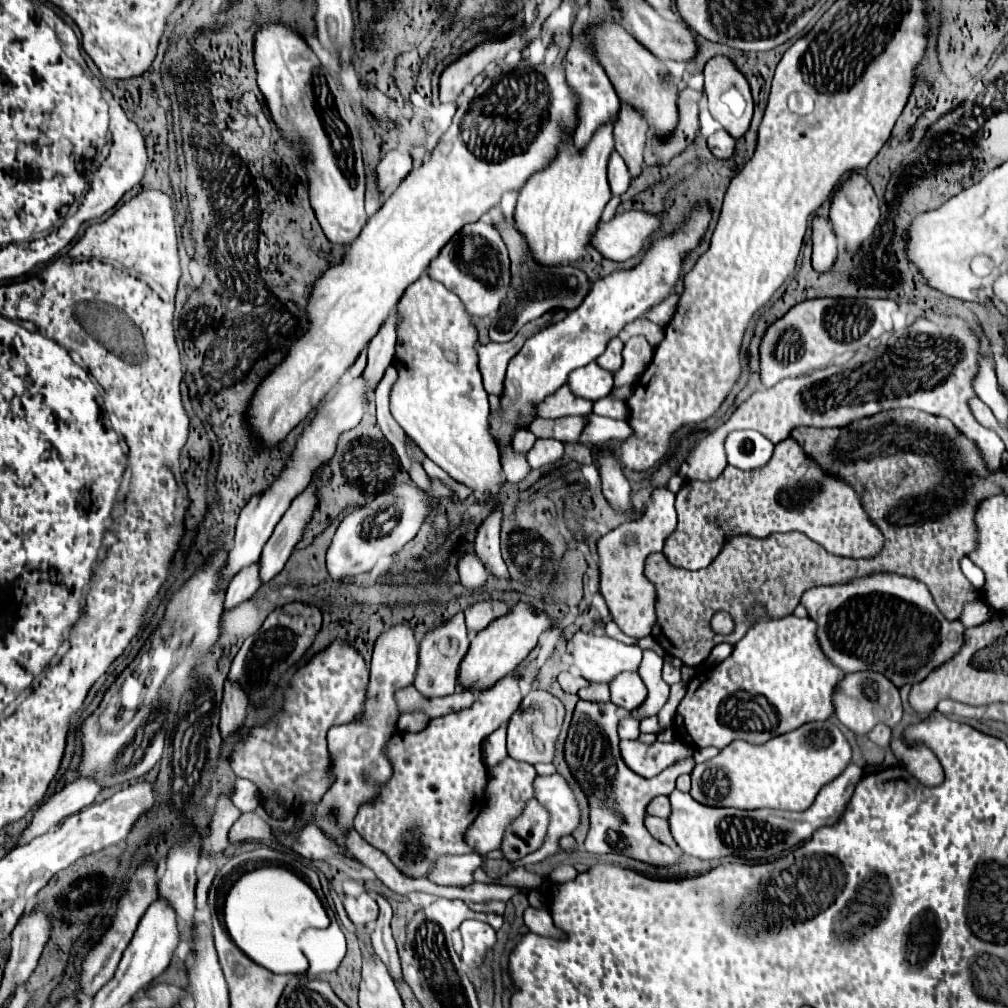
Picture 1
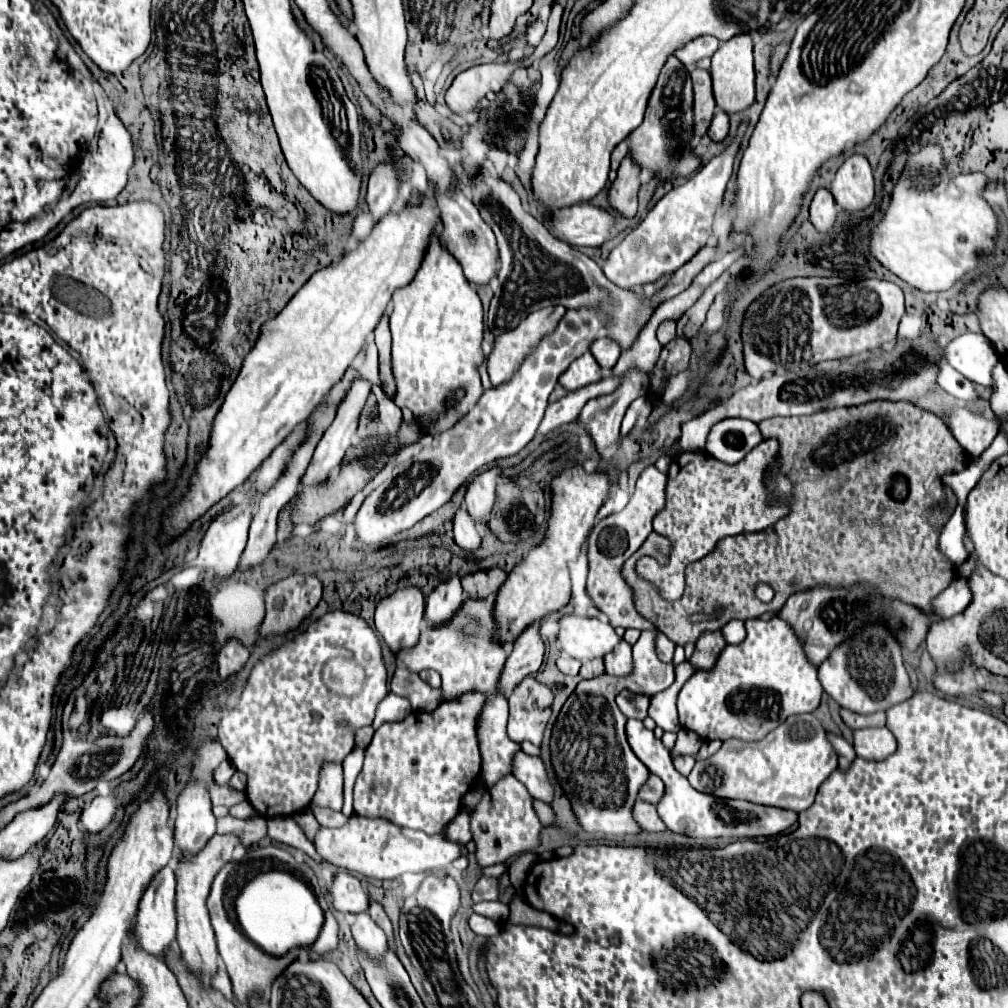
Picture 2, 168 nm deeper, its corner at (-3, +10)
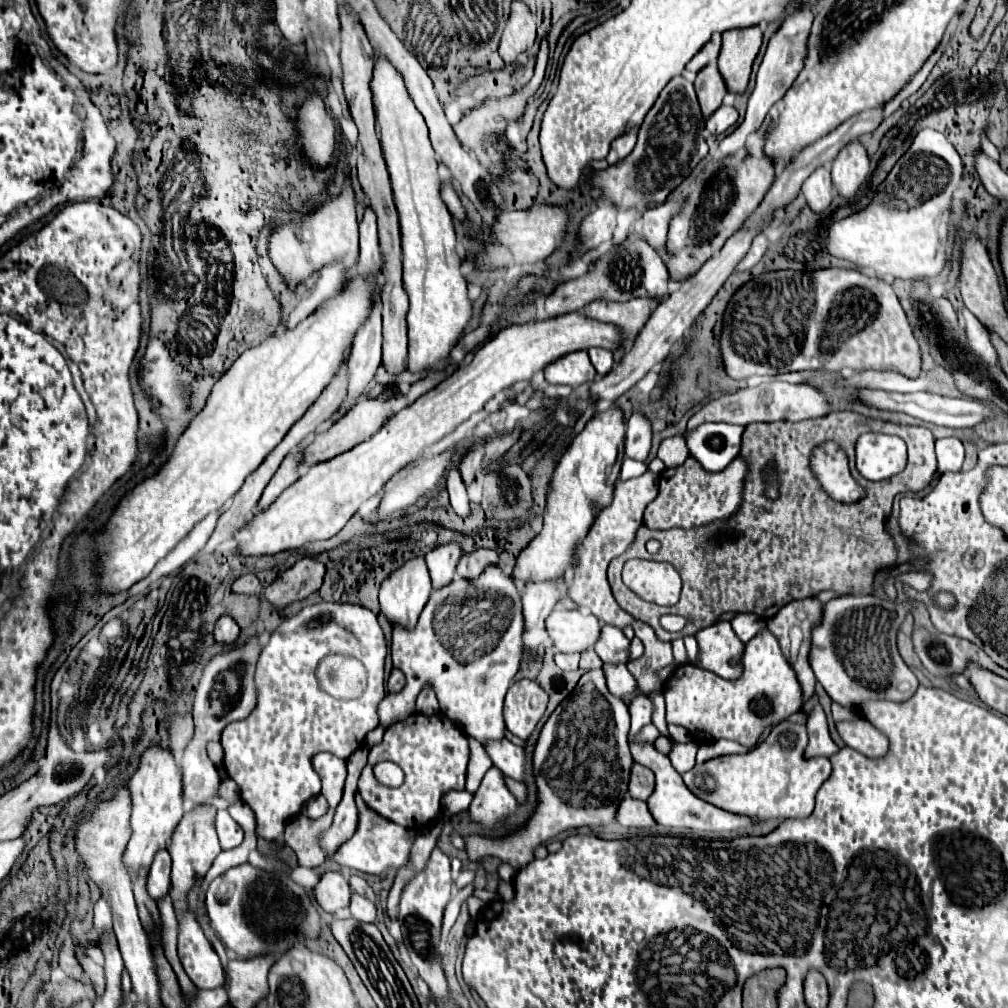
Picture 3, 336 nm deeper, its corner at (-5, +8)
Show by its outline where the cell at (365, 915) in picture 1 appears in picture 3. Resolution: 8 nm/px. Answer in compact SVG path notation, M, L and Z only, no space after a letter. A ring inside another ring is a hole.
M324 872L320 882L314 886L314 900L318 906L330 914L350 904L352 888L340 872Z

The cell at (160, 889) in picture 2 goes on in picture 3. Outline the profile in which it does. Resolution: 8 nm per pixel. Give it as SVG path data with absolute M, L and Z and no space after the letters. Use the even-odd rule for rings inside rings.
M162 850L158 852L158 856L154 856L154 864L150 866L150 874L148 874L148 894L154 900L160 900L170 890L170 866L172 860L168 850Z

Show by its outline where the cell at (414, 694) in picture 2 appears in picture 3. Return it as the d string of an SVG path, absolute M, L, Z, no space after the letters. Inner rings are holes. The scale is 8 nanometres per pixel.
M392 670L390 672L390 678L388 678L388 692L400 692L402 688L404 688L404 684L406 684L406 680L404 680L404 674L400 672L400 670Z

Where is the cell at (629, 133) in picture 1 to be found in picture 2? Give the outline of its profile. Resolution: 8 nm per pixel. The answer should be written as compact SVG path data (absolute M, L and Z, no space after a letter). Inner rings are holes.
M628 154L622 160L618 168L618 178L612 182L612 188L608 192L610 204L620 216L632 218L636 214L638 188L640 188L640 166Z

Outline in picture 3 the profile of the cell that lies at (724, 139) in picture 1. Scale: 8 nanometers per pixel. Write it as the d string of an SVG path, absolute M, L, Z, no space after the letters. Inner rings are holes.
M720 106L708 120L706 120L706 130L710 134L722 134L730 126L734 126L738 120L738 112L734 106Z

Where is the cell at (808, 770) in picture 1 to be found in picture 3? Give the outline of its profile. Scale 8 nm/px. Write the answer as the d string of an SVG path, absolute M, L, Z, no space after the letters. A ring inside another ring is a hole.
M780 722L752 752L712 758L704 764L696 764L692 774L684 772L682 778L694 796L738 816L750 816L752 820L806 818L812 814L818 788L830 776L828 758L804 758L806 744L806 726Z

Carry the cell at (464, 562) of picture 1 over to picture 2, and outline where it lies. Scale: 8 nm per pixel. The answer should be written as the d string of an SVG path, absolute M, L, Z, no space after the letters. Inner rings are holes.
M460 508L454 516L454 542L466 552L474 552L482 544L482 538L476 532L474 522L472 522L472 518L468 516L468 512L464 508Z

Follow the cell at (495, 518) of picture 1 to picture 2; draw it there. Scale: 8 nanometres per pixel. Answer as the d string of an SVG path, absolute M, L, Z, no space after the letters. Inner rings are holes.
M498 468L486 470L470 480L466 492L466 510L478 526L488 526L488 516L492 516L492 506L496 502L496 480L500 476Z

